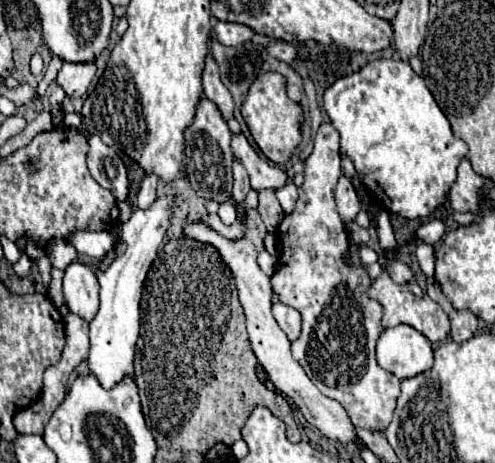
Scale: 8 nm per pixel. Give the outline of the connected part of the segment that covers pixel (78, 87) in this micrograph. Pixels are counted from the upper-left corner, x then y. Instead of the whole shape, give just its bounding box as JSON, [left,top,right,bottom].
[57,63,95,97]

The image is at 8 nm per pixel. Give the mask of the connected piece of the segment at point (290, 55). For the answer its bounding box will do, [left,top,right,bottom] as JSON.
[267,41,297,63]

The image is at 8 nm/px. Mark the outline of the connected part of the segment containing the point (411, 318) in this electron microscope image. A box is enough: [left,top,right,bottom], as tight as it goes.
[369,269,451,345]

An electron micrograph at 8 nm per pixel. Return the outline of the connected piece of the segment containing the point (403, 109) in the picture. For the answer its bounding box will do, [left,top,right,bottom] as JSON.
[323,59,467,219]

